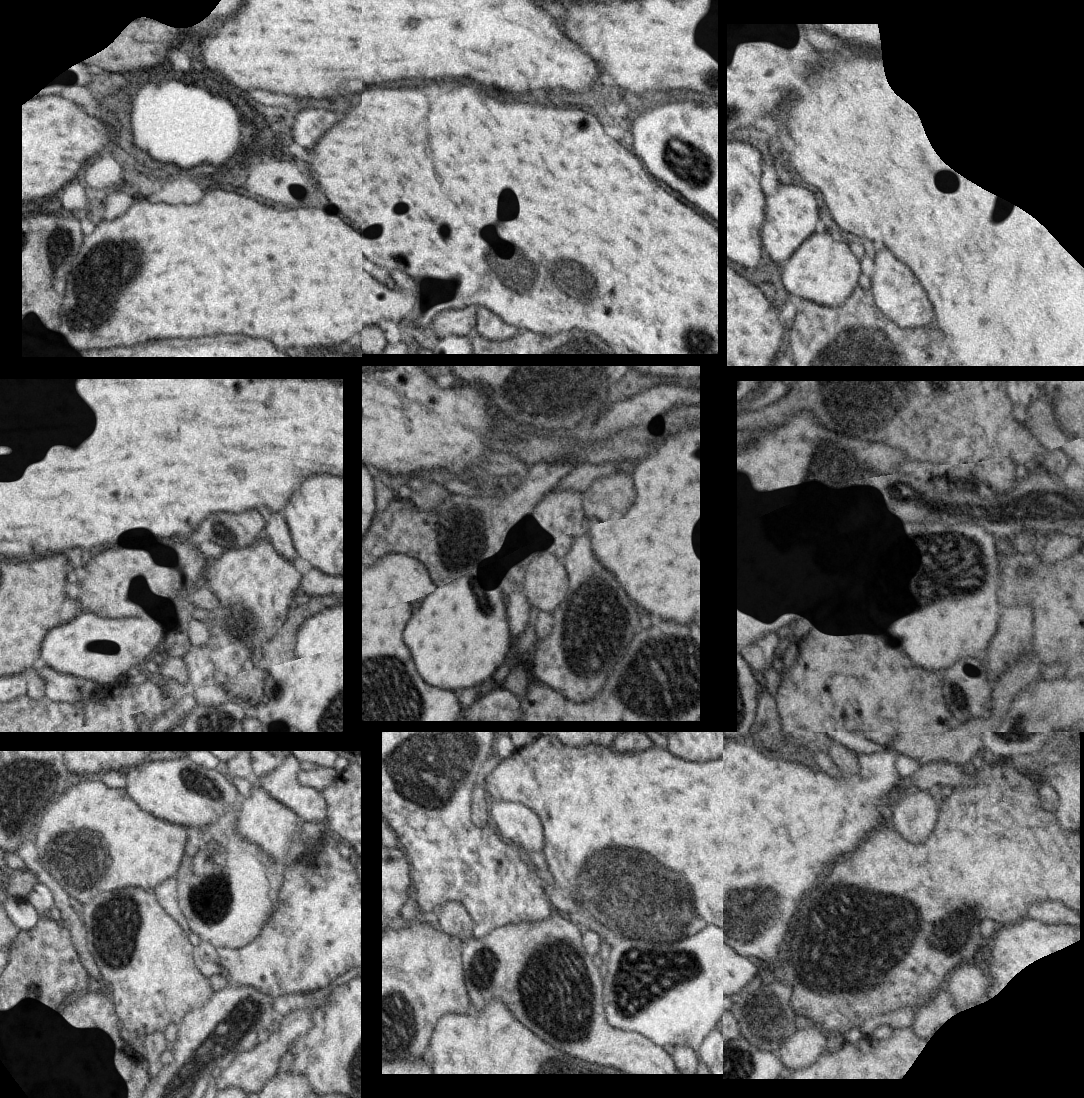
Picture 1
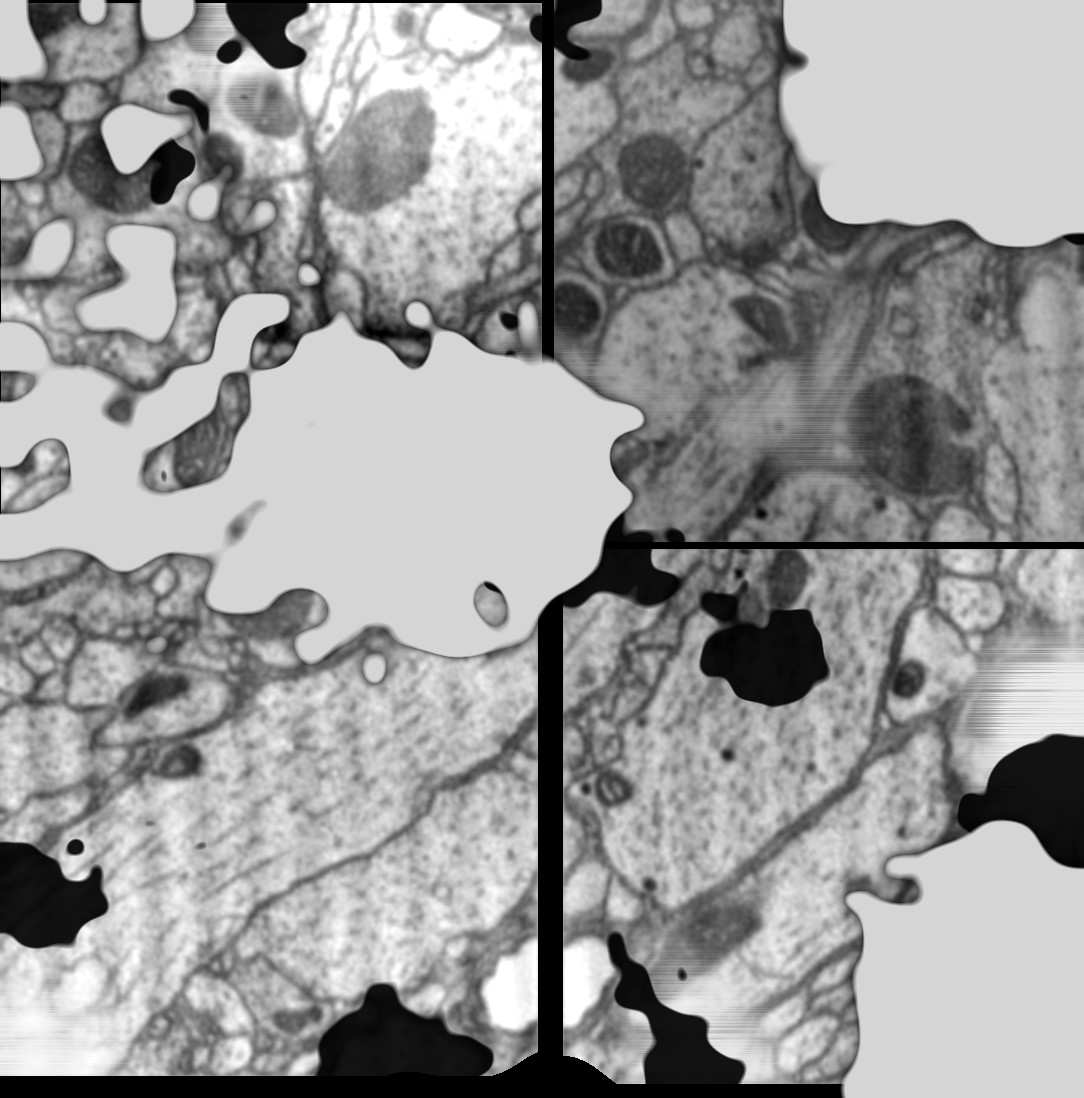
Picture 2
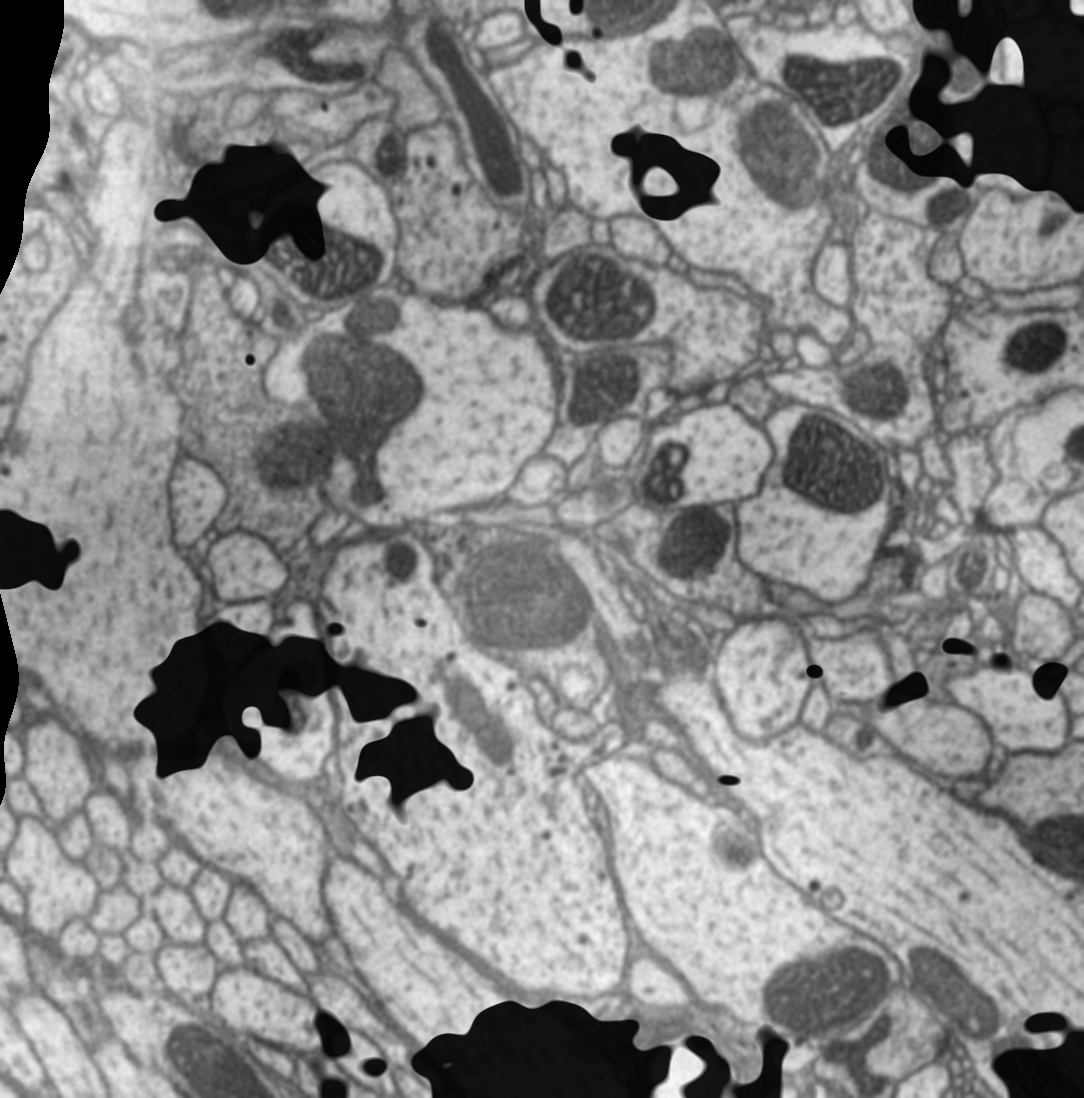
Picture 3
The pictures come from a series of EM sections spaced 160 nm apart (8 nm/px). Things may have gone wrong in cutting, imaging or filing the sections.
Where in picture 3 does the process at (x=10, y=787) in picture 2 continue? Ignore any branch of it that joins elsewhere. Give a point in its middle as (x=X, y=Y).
(x=1076, y=807)

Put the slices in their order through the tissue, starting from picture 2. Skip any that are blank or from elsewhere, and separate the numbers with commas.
2, 1, 3

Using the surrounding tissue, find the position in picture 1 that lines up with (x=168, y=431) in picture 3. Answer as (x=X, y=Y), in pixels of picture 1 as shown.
(x=968, y=321)

